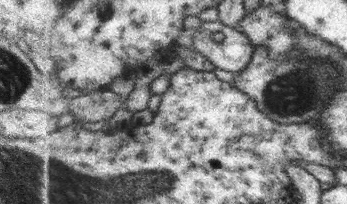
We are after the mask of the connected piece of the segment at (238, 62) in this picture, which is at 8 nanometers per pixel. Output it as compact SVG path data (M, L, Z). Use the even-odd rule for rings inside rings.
M220 21L203 22L193 36L194 50L208 56L214 66L240 74L252 61L255 49L239 28L225 26Z

